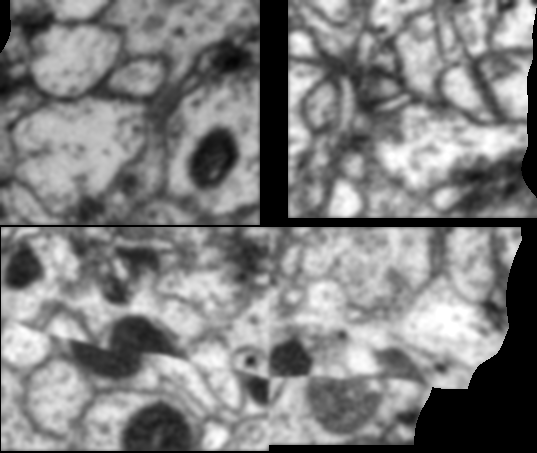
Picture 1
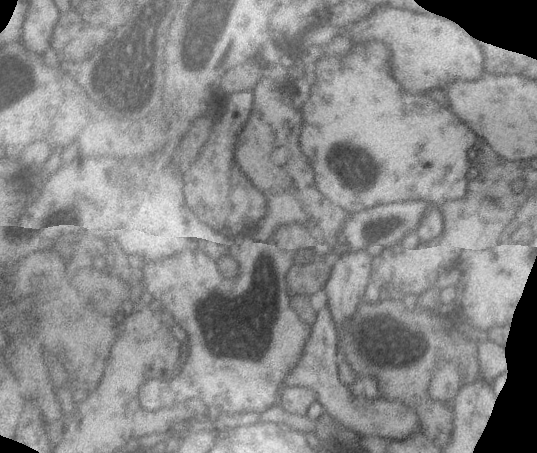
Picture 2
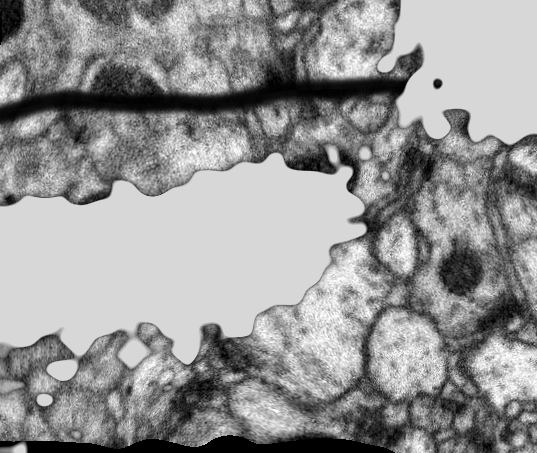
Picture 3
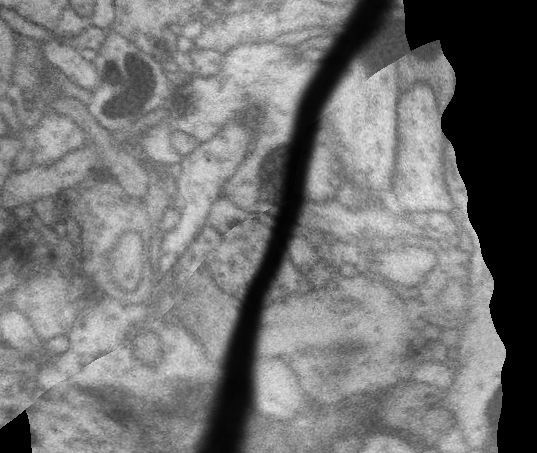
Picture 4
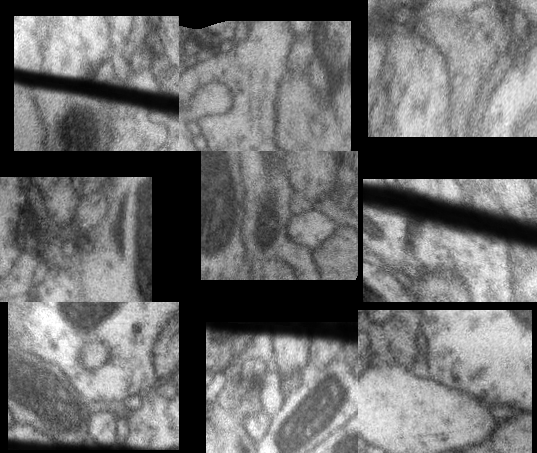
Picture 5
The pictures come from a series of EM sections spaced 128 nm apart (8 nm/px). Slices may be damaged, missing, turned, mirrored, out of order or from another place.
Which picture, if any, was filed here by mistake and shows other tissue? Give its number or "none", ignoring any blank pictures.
none

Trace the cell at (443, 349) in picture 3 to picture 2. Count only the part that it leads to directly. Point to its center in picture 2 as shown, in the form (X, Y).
(433, 52)

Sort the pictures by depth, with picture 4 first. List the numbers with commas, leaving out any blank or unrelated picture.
4, 5, 2, 3, 1

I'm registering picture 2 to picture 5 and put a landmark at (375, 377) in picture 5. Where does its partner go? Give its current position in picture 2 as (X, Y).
(516, 149)

